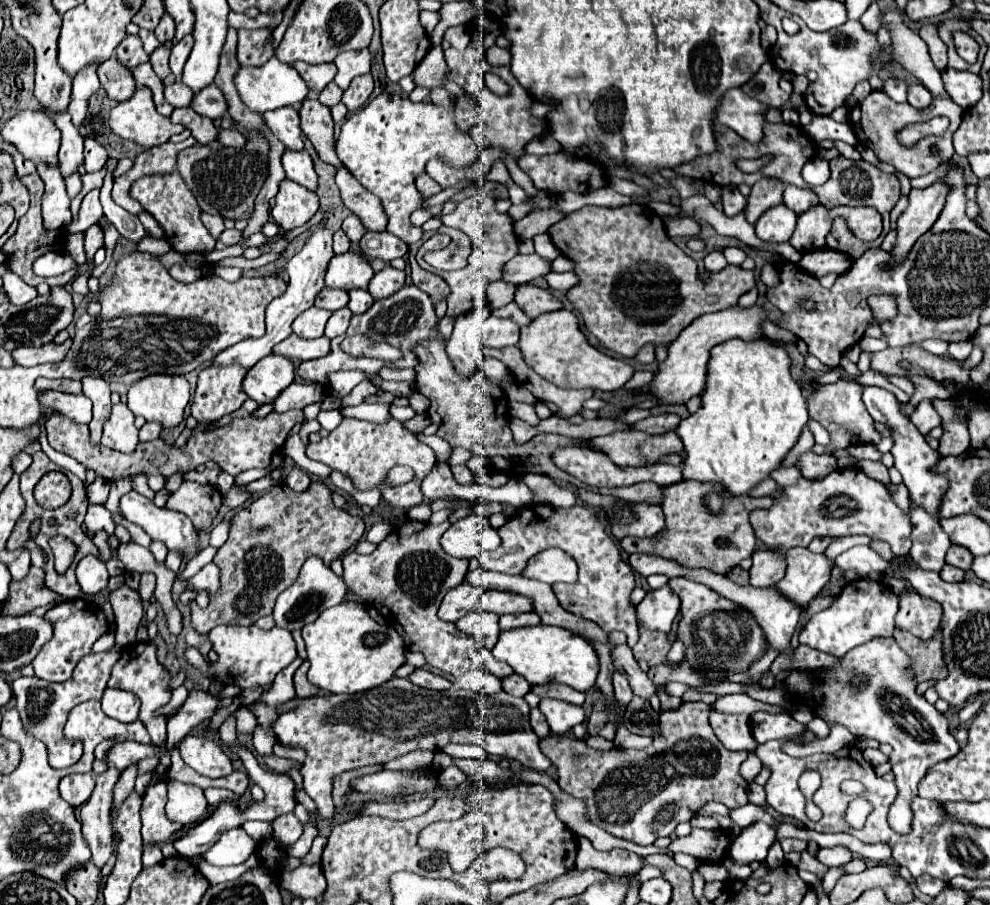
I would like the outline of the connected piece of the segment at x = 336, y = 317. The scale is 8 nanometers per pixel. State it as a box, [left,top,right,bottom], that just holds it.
[326,307,352,339]

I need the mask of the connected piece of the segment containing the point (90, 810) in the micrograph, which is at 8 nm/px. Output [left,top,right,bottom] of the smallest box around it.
[82,767,120,869]

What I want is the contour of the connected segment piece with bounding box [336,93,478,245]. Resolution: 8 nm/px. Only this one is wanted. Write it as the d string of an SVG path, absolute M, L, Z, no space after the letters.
M382 93L344 121L336 153L356 181L380 197L388 213L388 231L412 245L422 239L422 229L410 223L412 211L424 203L414 185L416 177L424 171L428 159L436 155L455 168L471 165L478 159L478 145L470 135L456 131L454 117L444 107L432 101L412 103L398 93Z

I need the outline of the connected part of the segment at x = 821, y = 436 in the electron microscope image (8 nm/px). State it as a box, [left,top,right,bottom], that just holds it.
[806,419,830,445]

